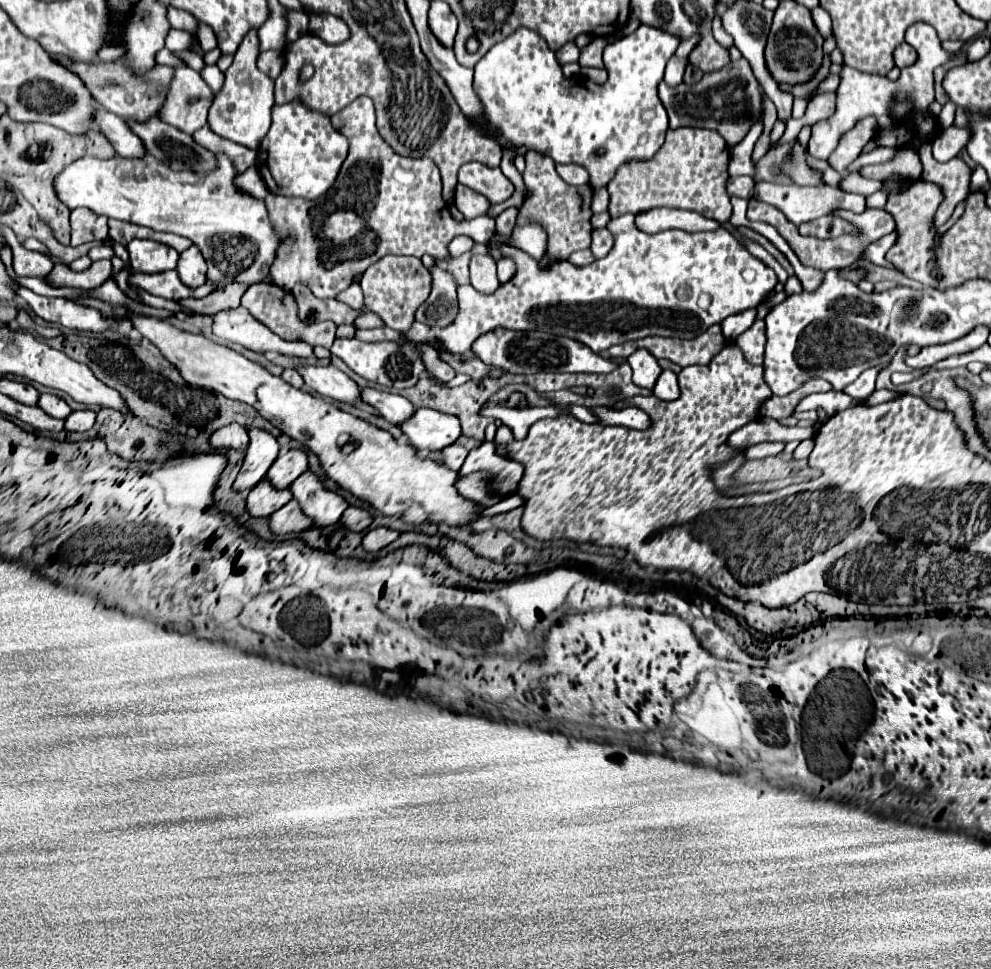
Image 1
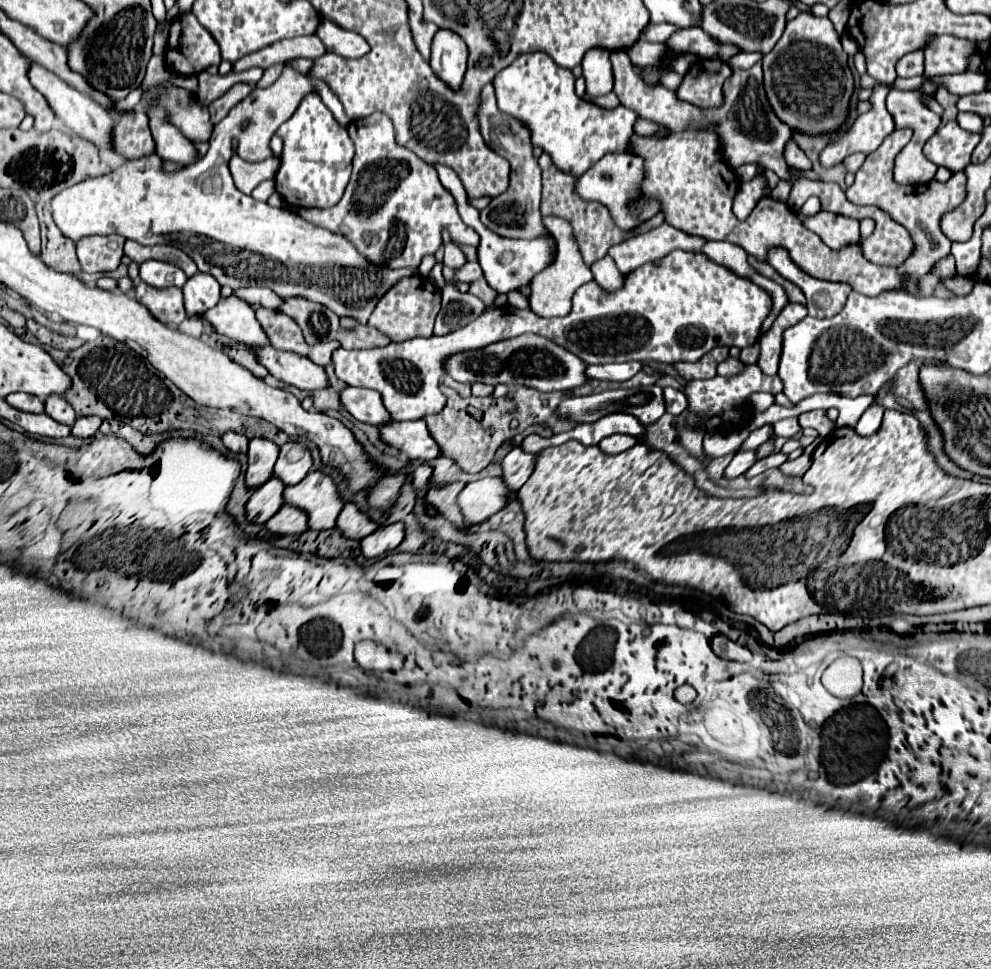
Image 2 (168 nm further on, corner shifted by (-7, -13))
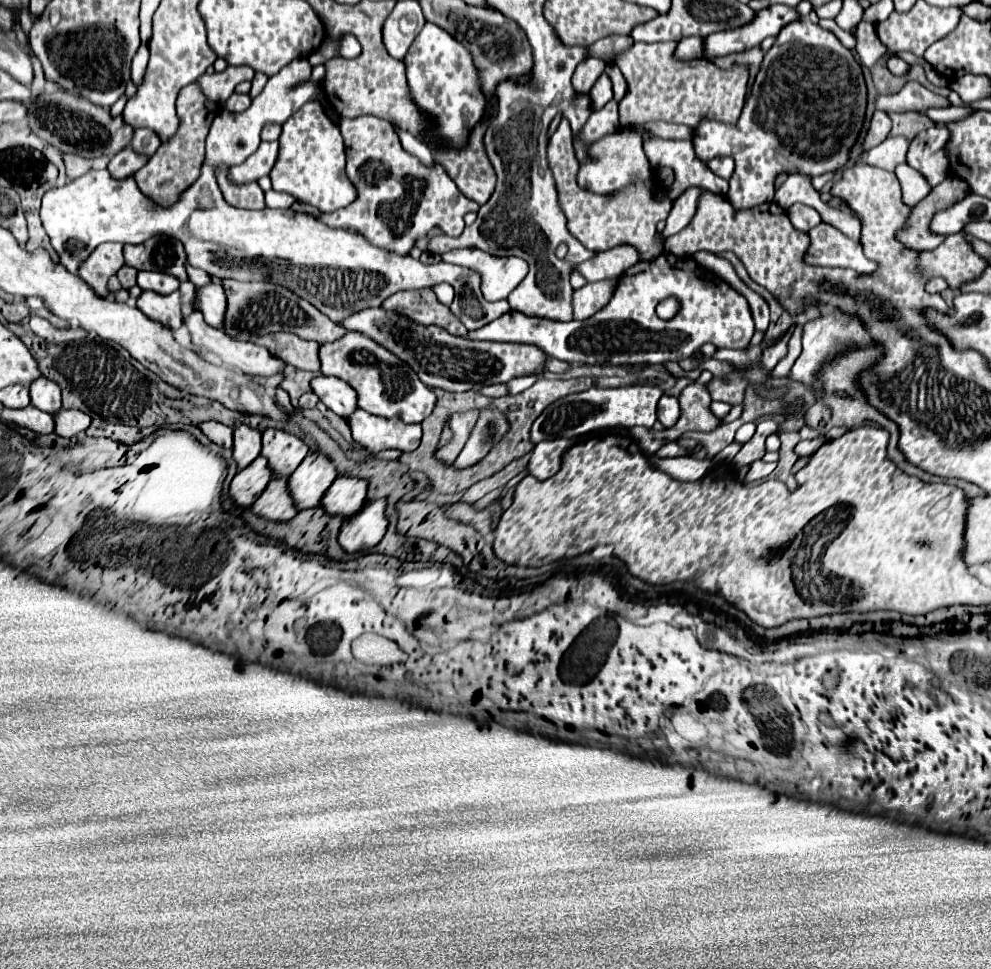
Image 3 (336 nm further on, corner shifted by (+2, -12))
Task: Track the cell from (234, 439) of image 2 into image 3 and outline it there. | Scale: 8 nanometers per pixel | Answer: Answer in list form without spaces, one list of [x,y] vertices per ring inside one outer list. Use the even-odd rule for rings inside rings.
[[[206,421],[206,423],[200,423],[198,427],[212,443],[216,443],[220,447],[228,447],[228,449],[232,447],[232,429],[230,427],[222,425],[218,421]]]

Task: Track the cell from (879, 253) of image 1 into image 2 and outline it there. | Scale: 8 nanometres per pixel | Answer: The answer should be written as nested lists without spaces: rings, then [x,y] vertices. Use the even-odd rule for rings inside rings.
[[[955,274],[950,278],[941,278],[941,283],[957,297],[969,294],[974,286],[973,281],[967,276],[960,276],[958,274]]]

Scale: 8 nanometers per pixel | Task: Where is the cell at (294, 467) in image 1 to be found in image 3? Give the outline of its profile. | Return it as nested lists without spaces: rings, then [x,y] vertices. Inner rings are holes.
[[[266,429],[266,433],[262,433],[262,455],[268,459],[268,465],[276,477],[290,477],[300,461],[306,457],[306,453],[308,445],[292,433],[286,433],[282,429]]]

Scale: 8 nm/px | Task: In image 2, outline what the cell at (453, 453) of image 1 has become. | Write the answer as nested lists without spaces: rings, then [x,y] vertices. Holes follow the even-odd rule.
[[[487,476],[465,484],[457,496],[463,518],[471,524],[485,522],[511,502],[511,490],[501,476]]]

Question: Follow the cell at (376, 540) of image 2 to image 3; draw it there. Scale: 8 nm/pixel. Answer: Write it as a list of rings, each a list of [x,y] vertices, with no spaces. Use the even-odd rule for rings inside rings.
[[[386,499],[364,501],[362,509],[352,517],[344,519],[338,535],[338,543],[344,551],[356,553],[378,545],[386,533],[388,519],[384,515]]]

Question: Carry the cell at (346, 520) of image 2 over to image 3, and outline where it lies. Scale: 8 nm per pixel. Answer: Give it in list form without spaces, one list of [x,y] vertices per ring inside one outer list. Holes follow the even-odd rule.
[[[338,475],[336,481],[326,489],[320,505],[330,515],[342,515],[346,519],[356,509],[360,509],[364,501],[366,501],[366,481]]]

